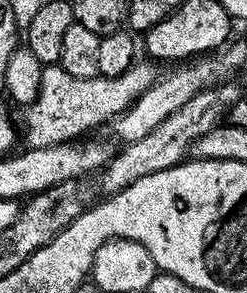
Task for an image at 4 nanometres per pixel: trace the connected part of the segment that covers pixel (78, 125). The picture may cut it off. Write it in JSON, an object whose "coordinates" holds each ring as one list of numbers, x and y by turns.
{"coordinates":[[57,63,43,66,39,94,32,105,26,106,27,141,33,149,44,149,50,145,60,145,66,141,82,138,90,129,98,125,106,126,122,115,141,94,154,85,157,80,156,66,136,63,116,77,94,77,93,79,77,79,77,75,69,75]]}

